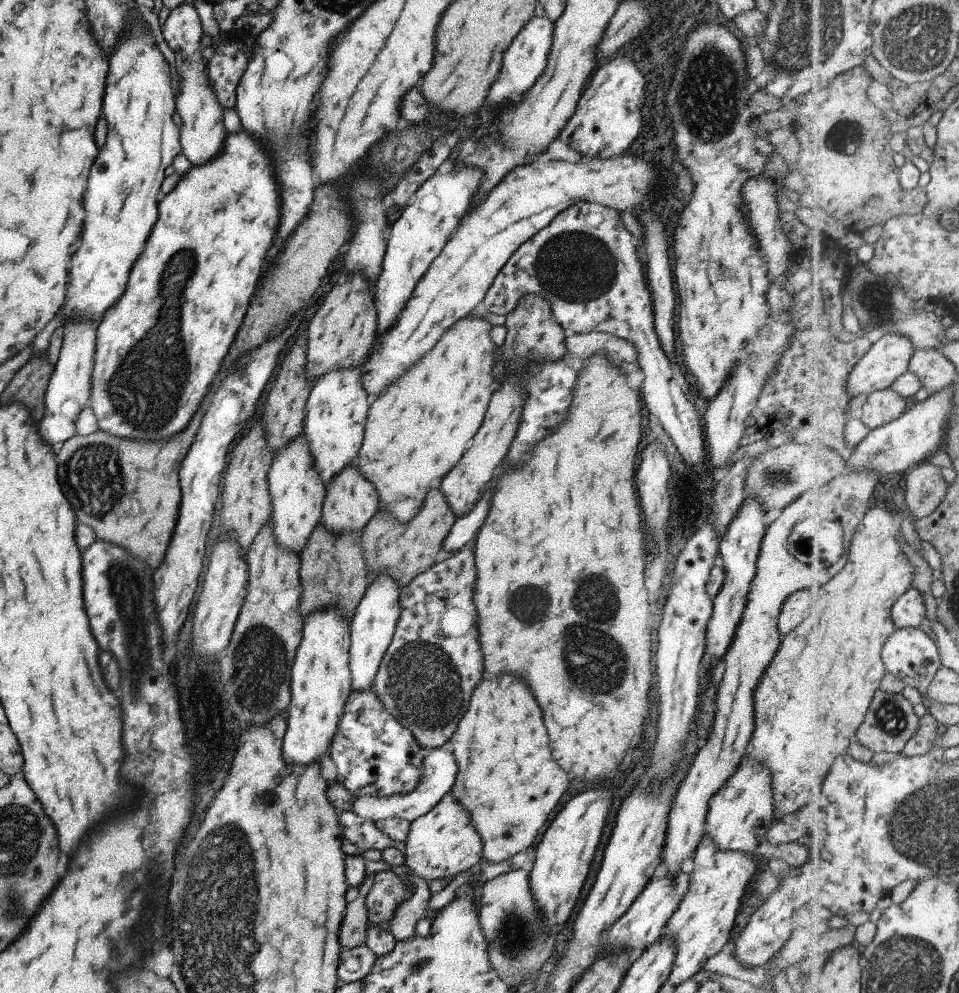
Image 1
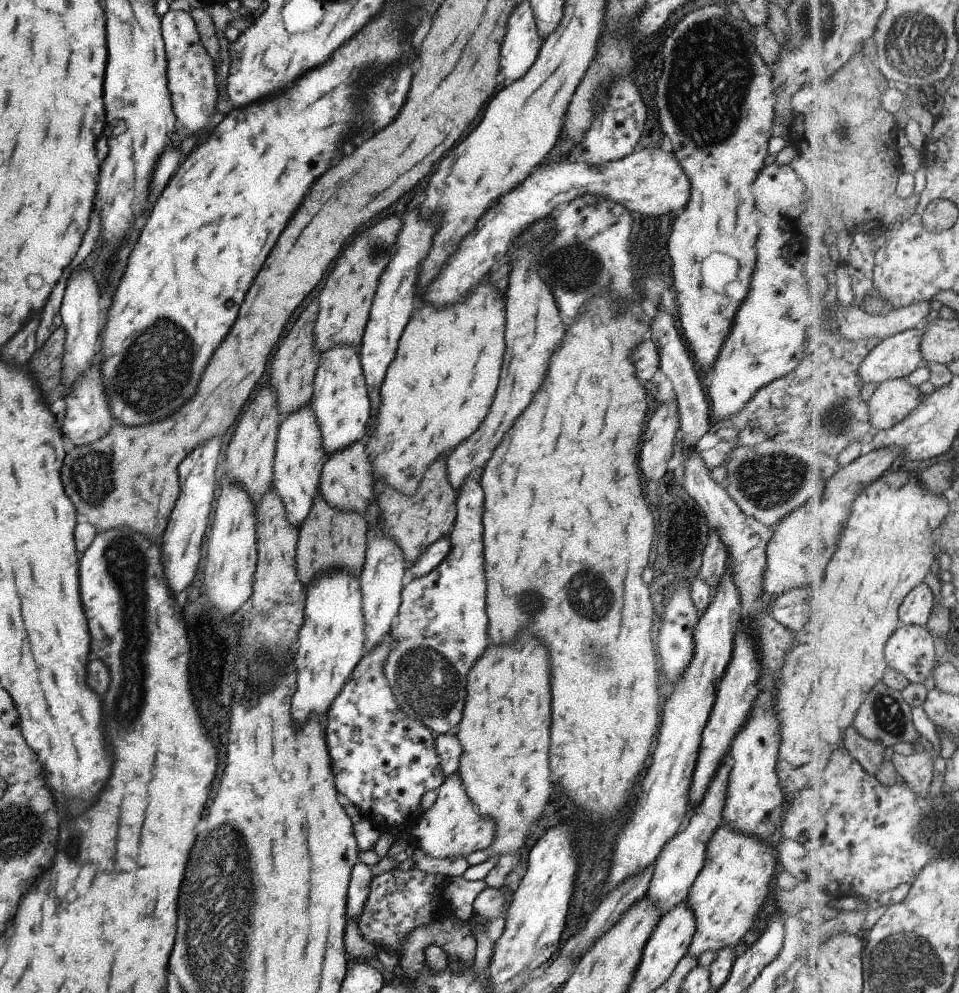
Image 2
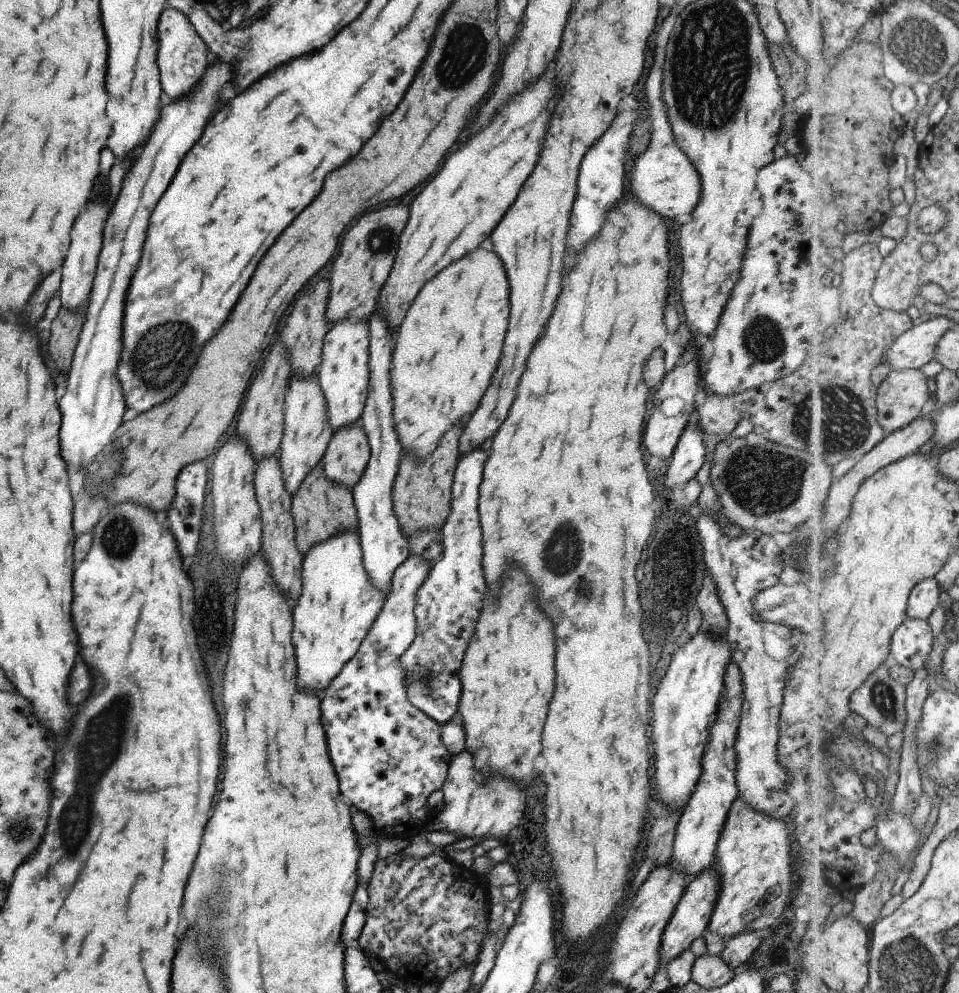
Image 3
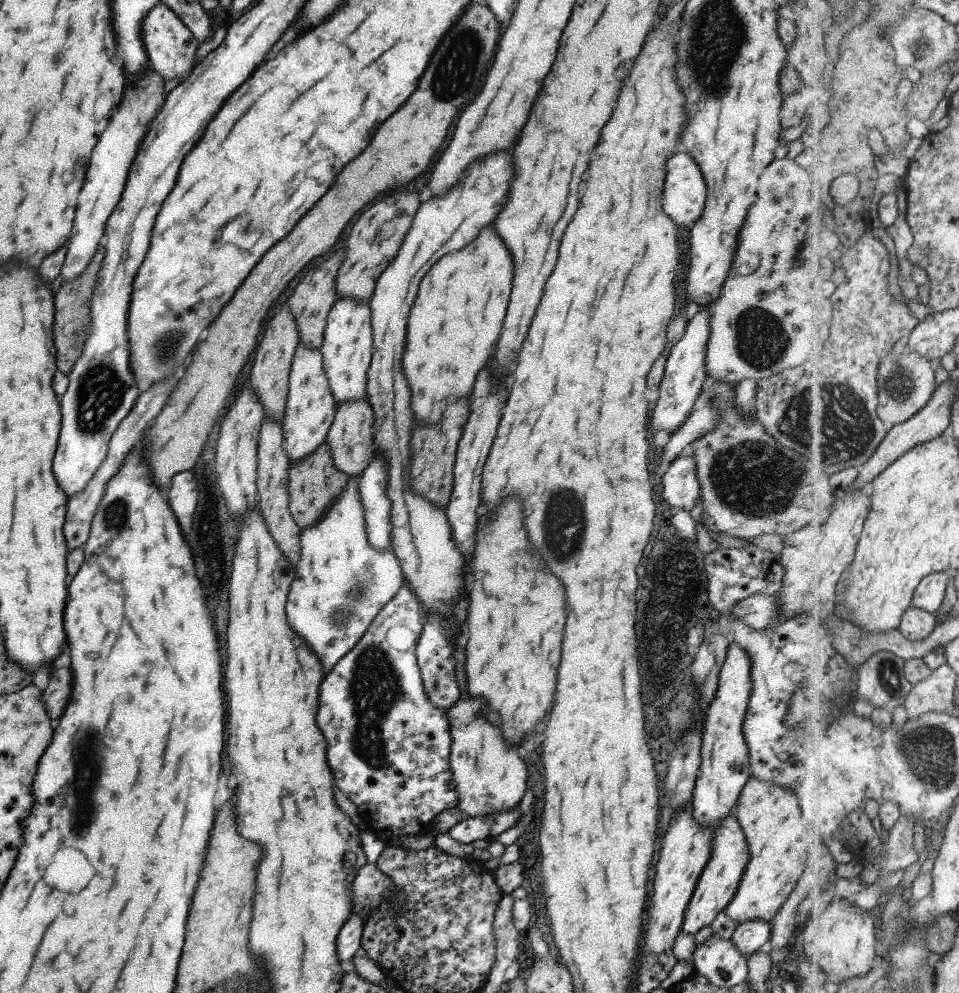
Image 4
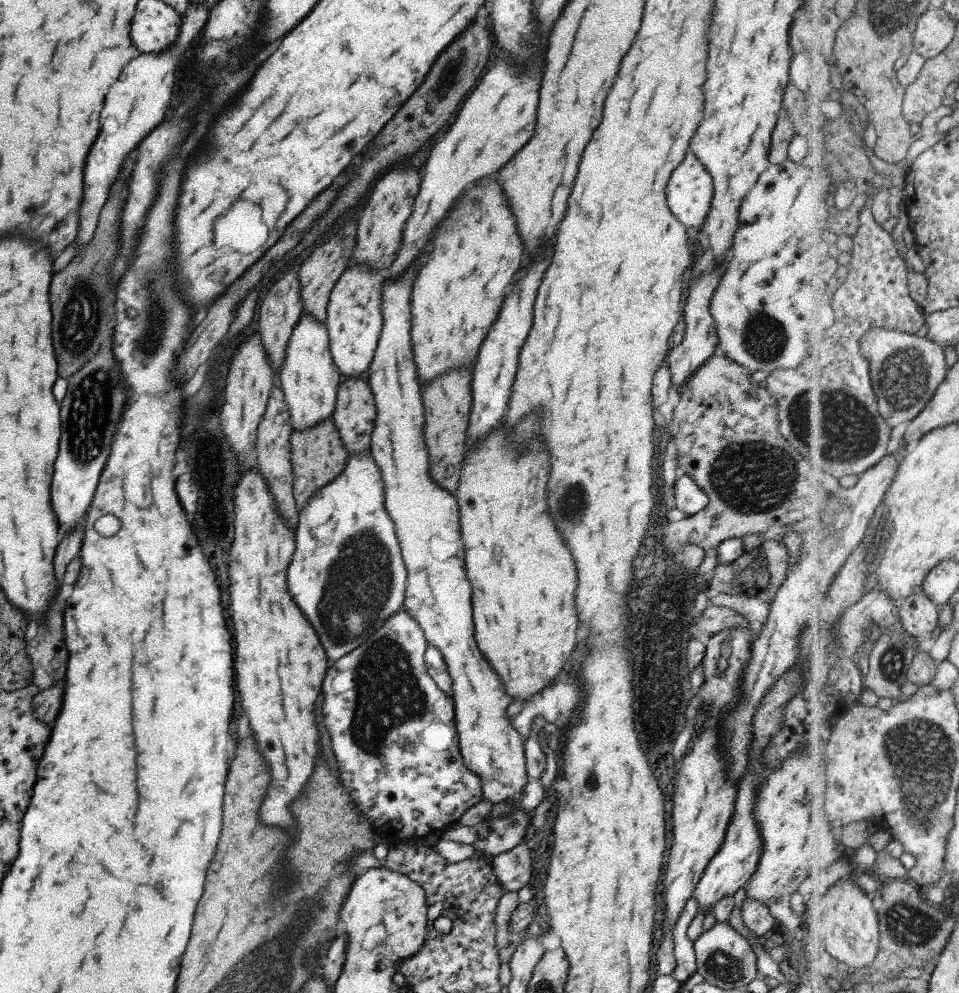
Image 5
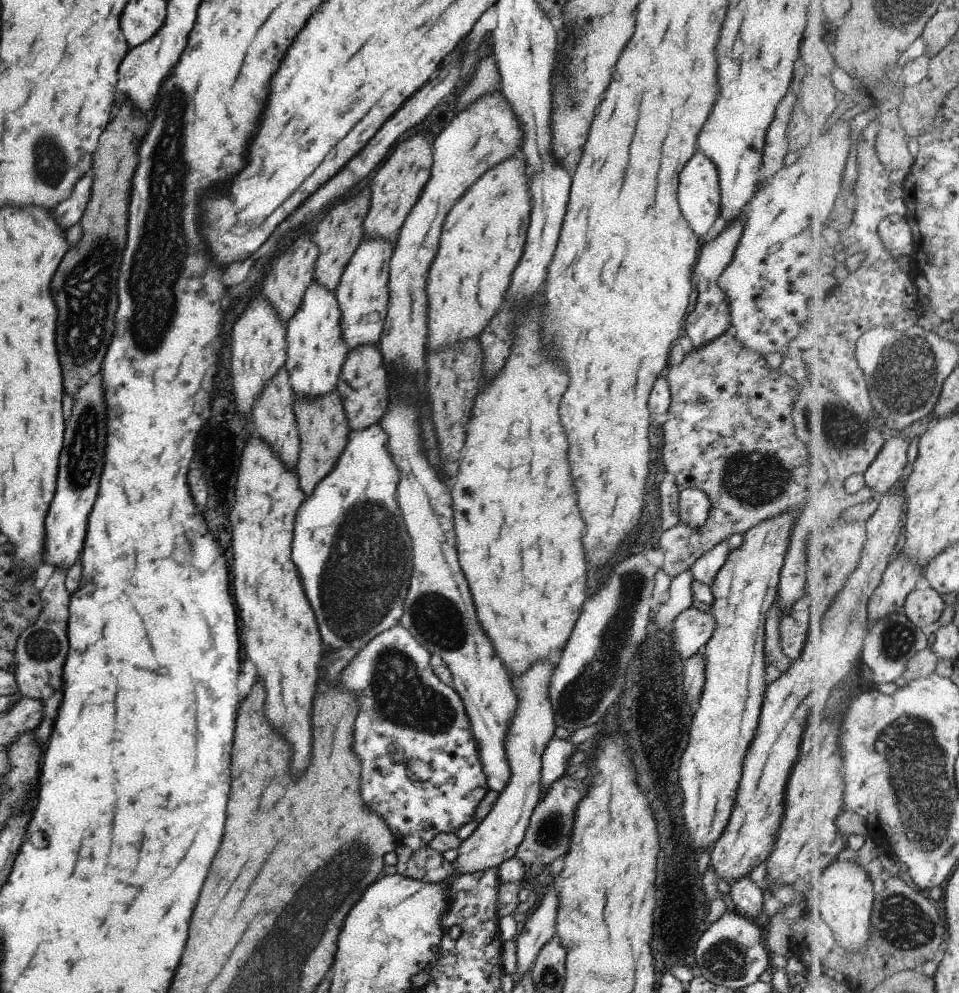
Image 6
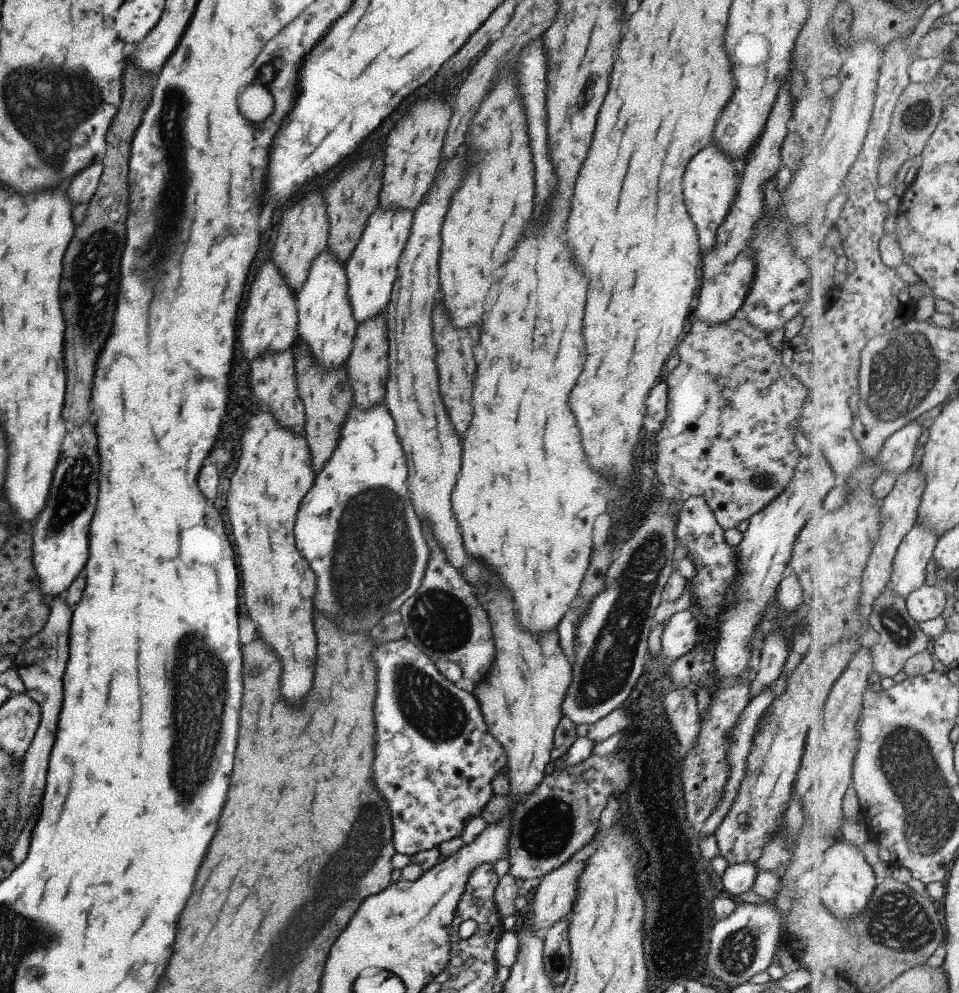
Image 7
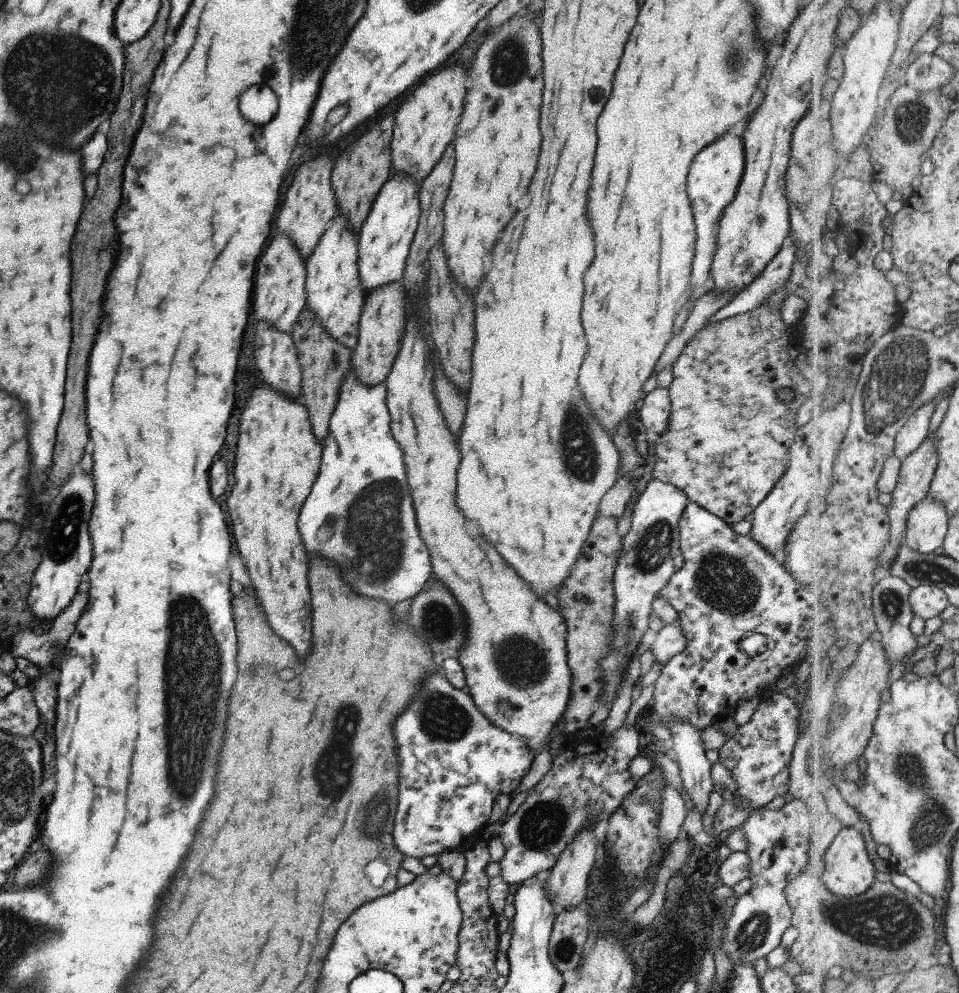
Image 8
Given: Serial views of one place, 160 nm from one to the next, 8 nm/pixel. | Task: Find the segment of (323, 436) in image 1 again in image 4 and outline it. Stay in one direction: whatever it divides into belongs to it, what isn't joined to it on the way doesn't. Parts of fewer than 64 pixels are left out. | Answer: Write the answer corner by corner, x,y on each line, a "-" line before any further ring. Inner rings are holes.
337,297
327,314
320,346
322,365
327,386
335,406
341,402
366,398
367,370
372,354
372,332
368,301

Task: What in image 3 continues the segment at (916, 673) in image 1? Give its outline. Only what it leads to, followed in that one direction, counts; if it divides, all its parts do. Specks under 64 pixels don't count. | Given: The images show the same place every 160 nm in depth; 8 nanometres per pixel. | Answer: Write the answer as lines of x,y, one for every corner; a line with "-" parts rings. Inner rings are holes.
908,617
892,639
891,660
917,672
926,668
932,650
933,628
929,622

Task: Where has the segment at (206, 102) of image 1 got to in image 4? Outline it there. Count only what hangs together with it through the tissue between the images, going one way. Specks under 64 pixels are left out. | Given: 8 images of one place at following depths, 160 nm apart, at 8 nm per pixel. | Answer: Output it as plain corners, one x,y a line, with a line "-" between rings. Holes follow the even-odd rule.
161,2
145,14
141,22
141,40
150,69
159,74
163,82
171,79
182,80
197,64
195,51
200,43
177,15

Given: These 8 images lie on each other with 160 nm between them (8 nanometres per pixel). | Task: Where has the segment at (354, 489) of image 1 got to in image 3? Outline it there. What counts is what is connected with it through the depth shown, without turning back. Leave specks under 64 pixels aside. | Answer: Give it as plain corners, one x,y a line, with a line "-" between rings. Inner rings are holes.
353,421
351,424
340,426
335,429
327,441
326,452
322,456
323,474
334,483
346,486
351,489
360,479
361,473
370,457
370,448
367,442
366,434
362,426

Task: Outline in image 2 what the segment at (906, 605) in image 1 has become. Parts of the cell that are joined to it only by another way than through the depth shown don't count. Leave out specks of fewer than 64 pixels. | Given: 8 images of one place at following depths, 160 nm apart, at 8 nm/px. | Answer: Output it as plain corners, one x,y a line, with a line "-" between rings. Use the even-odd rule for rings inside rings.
927,584
917,586
900,607
901,625
925,627
933,614
933,608
935,608
935,598
933,598
931,588

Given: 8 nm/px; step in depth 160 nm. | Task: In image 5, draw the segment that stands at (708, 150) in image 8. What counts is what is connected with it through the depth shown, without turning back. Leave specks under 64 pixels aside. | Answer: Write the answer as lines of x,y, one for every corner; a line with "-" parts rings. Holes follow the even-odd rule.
685,154
683,162
673,170
669,184
667,184
667,204
669,210
675,214
675,218
685,226
685,228
699,228
707,216
710,209
711,194
711,176
707,170
697,162
693,154

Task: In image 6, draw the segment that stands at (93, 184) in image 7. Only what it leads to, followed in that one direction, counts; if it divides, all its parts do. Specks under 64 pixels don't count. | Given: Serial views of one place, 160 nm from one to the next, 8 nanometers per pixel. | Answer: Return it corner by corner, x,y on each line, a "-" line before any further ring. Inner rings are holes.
87,172
80,179
75,181
71,194
55,206
55,222
59,222
61,228
66,228
78,222
83,209
92,193
93,174

